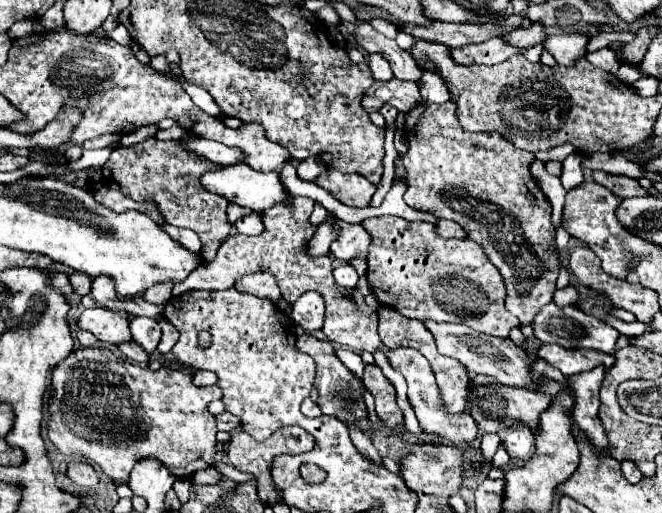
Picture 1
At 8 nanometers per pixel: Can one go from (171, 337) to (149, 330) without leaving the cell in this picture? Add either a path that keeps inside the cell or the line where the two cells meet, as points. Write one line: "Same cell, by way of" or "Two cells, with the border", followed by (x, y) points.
Two cells, with the border (157, 353), (157, 347), (159, 346), (159, 341), (161, 340), (162, 335), (161, 328), (158, 324), (158, 319)

